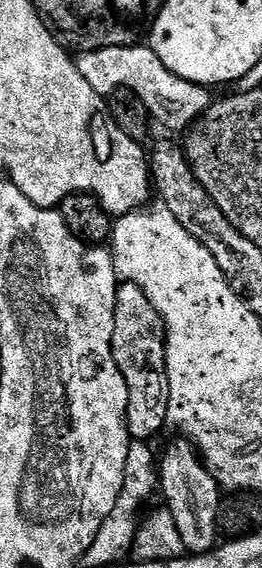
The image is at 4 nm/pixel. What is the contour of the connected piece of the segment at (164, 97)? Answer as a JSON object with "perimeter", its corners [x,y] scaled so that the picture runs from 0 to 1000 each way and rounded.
{"perimeter":[[[561,77],[321,90],[290,104],[290,116],[355,158],[393,171],[420,171],[450,155],[500,157],[553,183],[573,210],[645,229],[710,231],[786,199],[813,178],[786,153],[645,127]]]}

